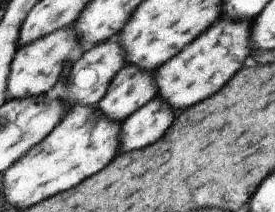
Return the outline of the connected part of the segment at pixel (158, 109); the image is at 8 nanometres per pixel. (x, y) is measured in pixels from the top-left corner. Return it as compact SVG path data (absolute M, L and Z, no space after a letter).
M159 96L144 103L122 121L119 153L141 149L157 141L169 129L176 115Z

